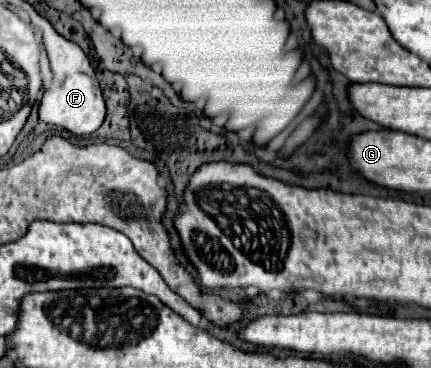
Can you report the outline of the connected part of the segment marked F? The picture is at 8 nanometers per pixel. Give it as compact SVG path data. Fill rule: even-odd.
M40 19L40 29L42 29L44 47L48 51L50 67L54 71L54 79L38 101L38 119L48 125L72 131L76 135L88 135L102 125L104 115L106 115L104 97L98 87L94 69L92 69L86 53L76 43L58 35L46 19Z

